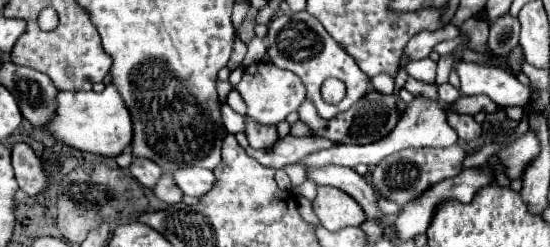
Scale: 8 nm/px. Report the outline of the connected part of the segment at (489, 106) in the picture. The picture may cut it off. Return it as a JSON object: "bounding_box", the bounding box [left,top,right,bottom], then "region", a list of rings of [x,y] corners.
{"bounding_box":[453,95,499,115],"region":[[[473,95],[473,97],[459,97],[459,101],[453,105],[453,109],[457,109],[459,113],[469,113],[469,115],[475,115],[479,111],[485,111],[485,113],[495,113],[499,109],[497,103],[493,103],[489,97],[485,95]]]}

